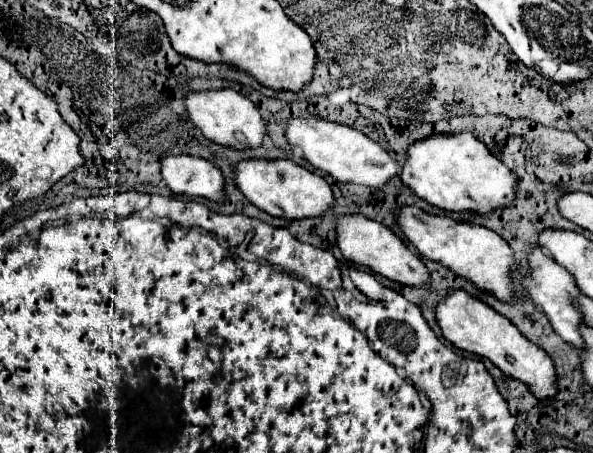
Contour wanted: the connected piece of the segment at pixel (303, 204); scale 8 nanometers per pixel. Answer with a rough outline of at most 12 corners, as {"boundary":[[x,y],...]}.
{"boundary":[[246,159],[232,183],[286,219],[322,215],[330,185],[288,159]]}

